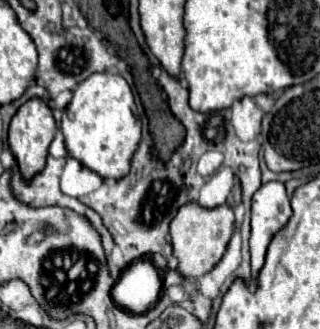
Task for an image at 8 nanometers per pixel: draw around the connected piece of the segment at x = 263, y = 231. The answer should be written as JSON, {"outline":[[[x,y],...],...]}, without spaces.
{"outline":[[[266,182],[252,196],[252,236],[250,236],[250,254],[252,254],[252,278],[260,272],[264,264],[264,254],[272,236],[282,230],[292,216],[290,198],[282,182]]]}

